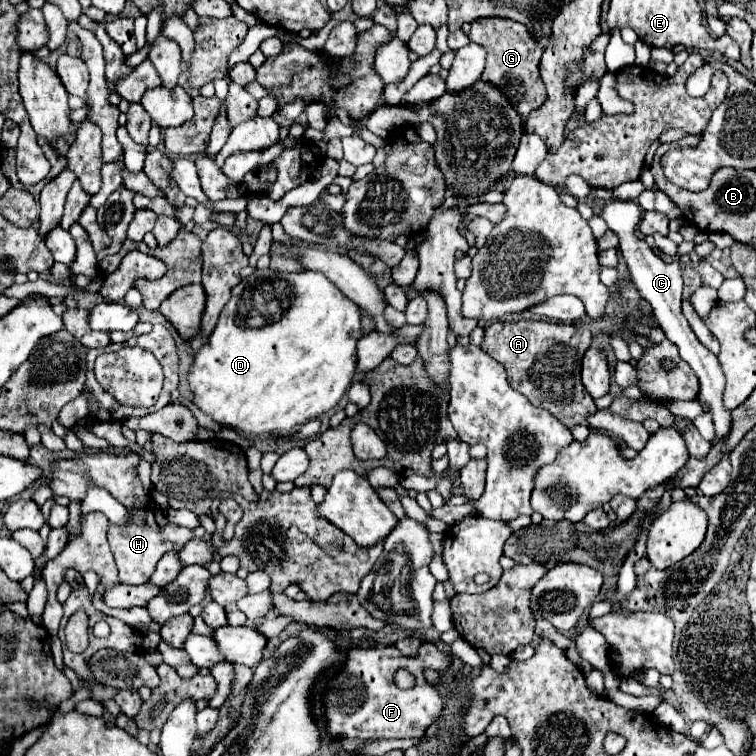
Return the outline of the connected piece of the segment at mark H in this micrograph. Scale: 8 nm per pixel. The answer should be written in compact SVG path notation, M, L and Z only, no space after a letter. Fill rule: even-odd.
M82 451L78 457L68 459L68 461L56 461L54 463L54 473L50 487L56 495L64 495L70 501L82 503L88 491L88 483L94 483L102 489L106 489L116 501L120 501L128 513L130 519L126 525L110 525L108 529L108 539L110 539L110 549L114 553L118 571L120 571L120 583L126 585L140 585L144 583L142 577L150 577L154 573L154 567L158 559L168 553L168 551L178 551L178 547L184 547L194 537L192 529L178 527L166 519L166 513L150 499L148 491L142 487L136 467L140 463L140 457L134 451L128 453L86 453Z

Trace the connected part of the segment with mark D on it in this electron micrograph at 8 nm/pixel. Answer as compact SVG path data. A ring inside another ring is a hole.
M256 269L250 277L242 279L236 287L232 287L232 297L226 303L226 307L222 309L220 321L216 325L216 329L212 331L212 335L208 337L208 341L198 349L190 375L188 375L188 383L196 395L196 405L210 415L216 423L220 425L230 425L236 427L238 431L246 433L246 435L258 435L258 433L272 433L272 431L290 431L296 425L302 425L310 419L316 419L318 415L330 411L332 407L338 405L338 401L342 399L342 395L346 393L346 389L352 383L352 377L356 373L356 343L362 337L362 327L360 327L360 307L348 299L346 295L342 295L342 291L330 283L330 279L326 279L326 275L322 275L320 271L296 271L296 273L282 273L282 271L274 271L274 269Z

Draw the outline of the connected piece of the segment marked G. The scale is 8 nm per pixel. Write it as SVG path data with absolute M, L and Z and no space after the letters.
M484 17L476 19L470 29L470 41L482 45L486 49L486 69L482 73L482 81L498 87L506 99L514 105L522 121L526 121L526 115L534 111L534 107L542 107L546 101L546 87L540 81L540 57L544 51L542 39L536 39L526 25L516 23L512 19L500 19L500 17Z

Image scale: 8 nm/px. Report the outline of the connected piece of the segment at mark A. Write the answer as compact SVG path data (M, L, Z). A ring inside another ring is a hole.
M496 321L486 327L486 337L480 347L492 359L496 359L506 367L510 387L514 387L518 393L528 397L528 401L534 403L536 407L548 409L566 427L572 427L576 423L588 425L586 415L596 411L594 399L590 397L590 393L584 389L580 381L580 363L590 345L592 345L592 333L586 327L552 323L552 321Z

